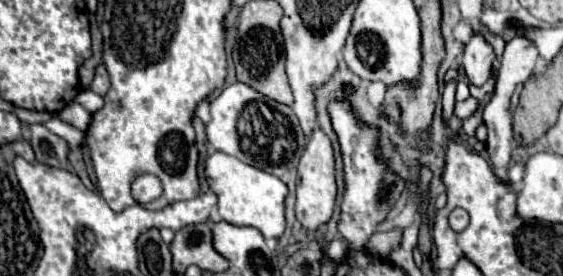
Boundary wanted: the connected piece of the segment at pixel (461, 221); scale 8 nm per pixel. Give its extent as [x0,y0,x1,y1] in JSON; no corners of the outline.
[449,209,469,233]

